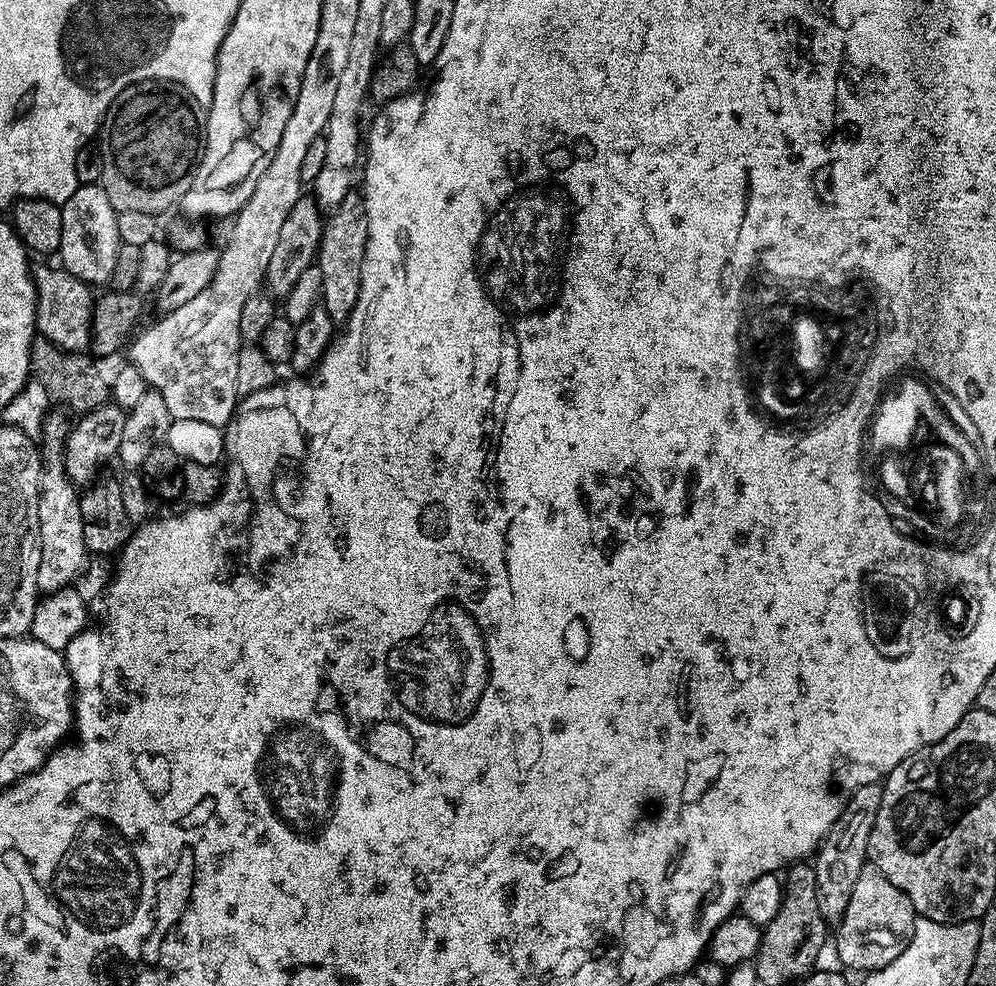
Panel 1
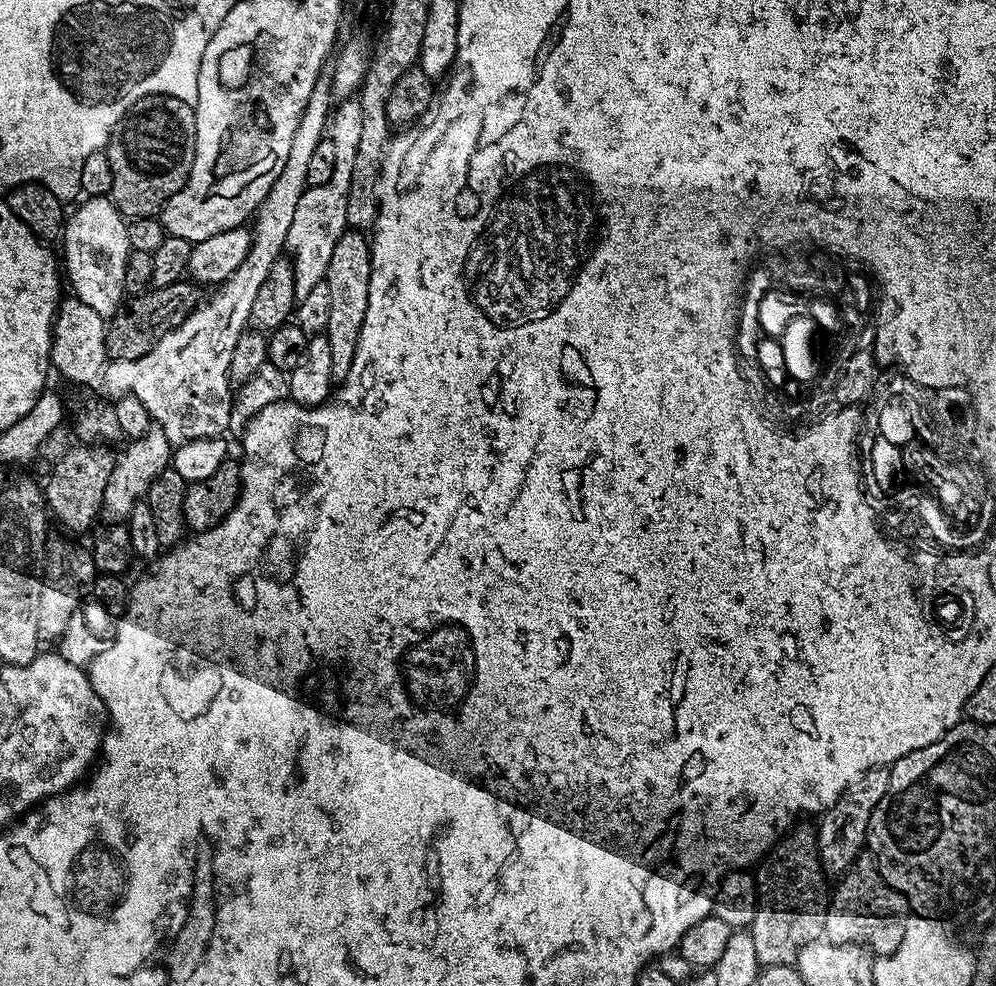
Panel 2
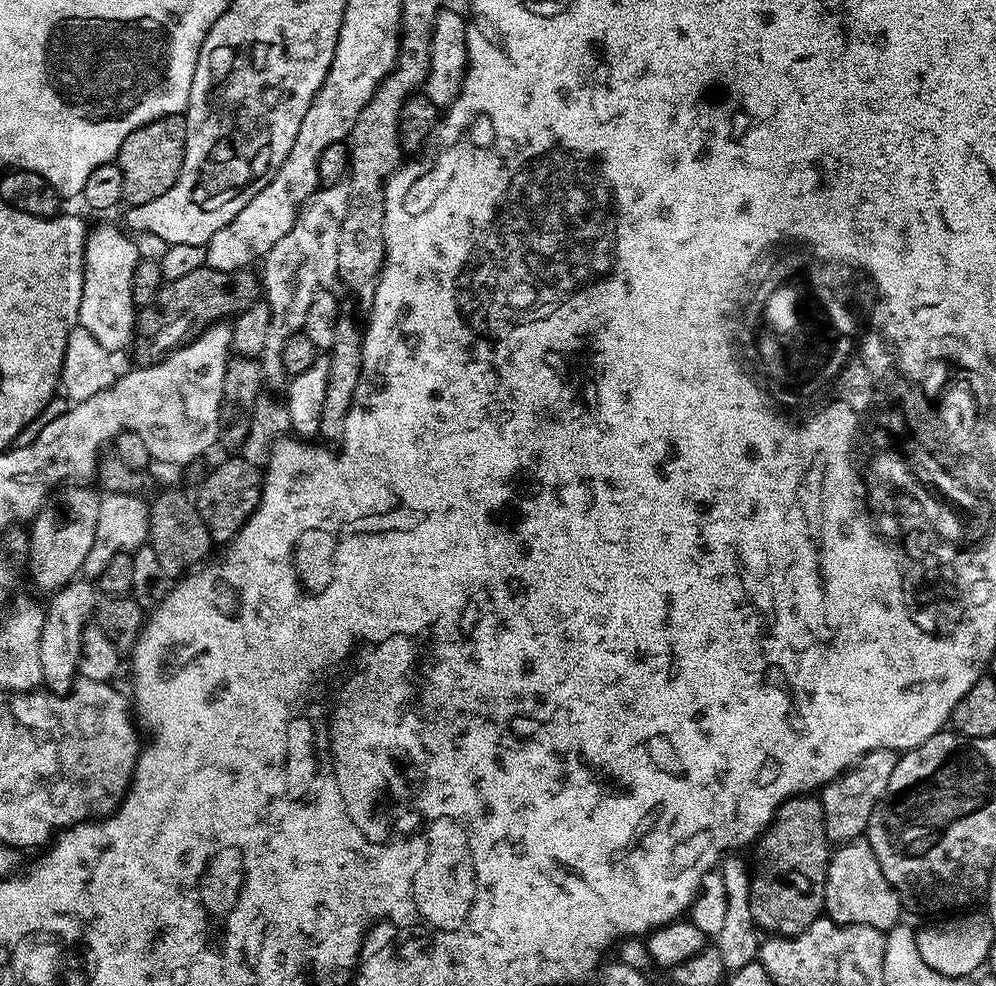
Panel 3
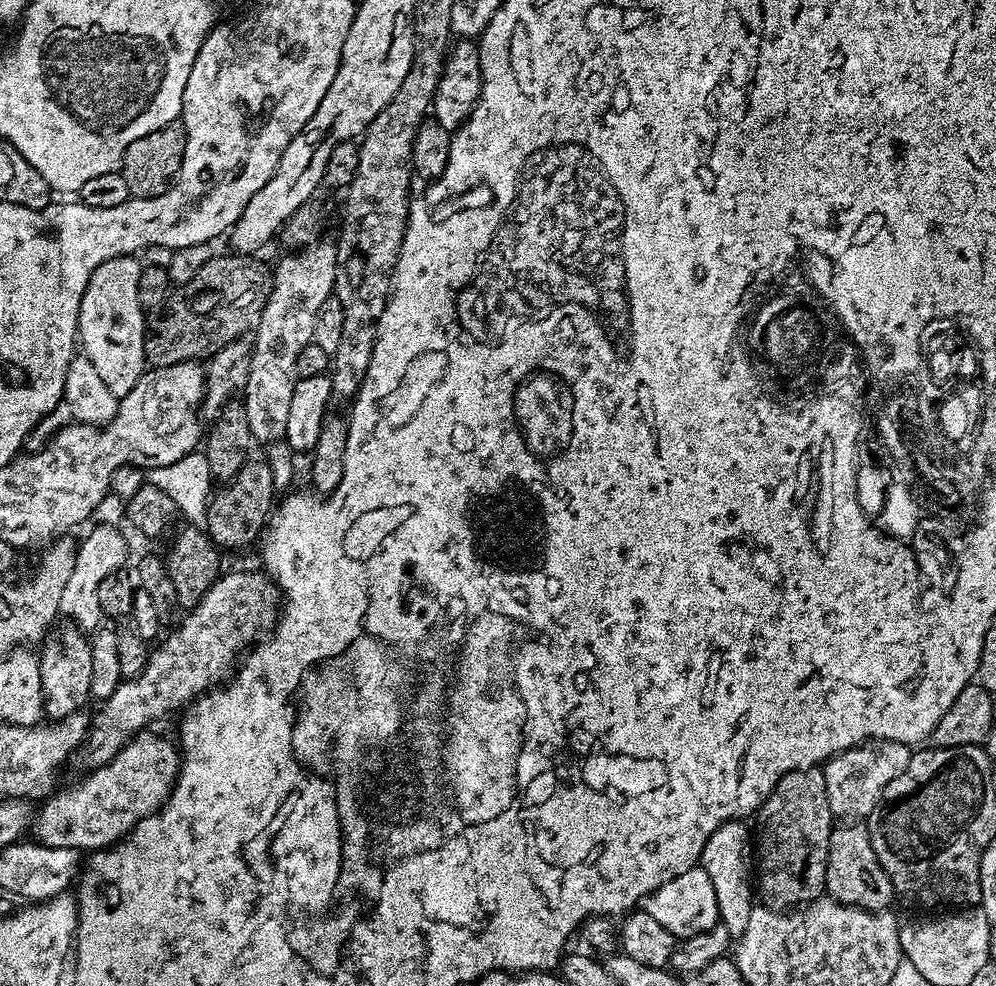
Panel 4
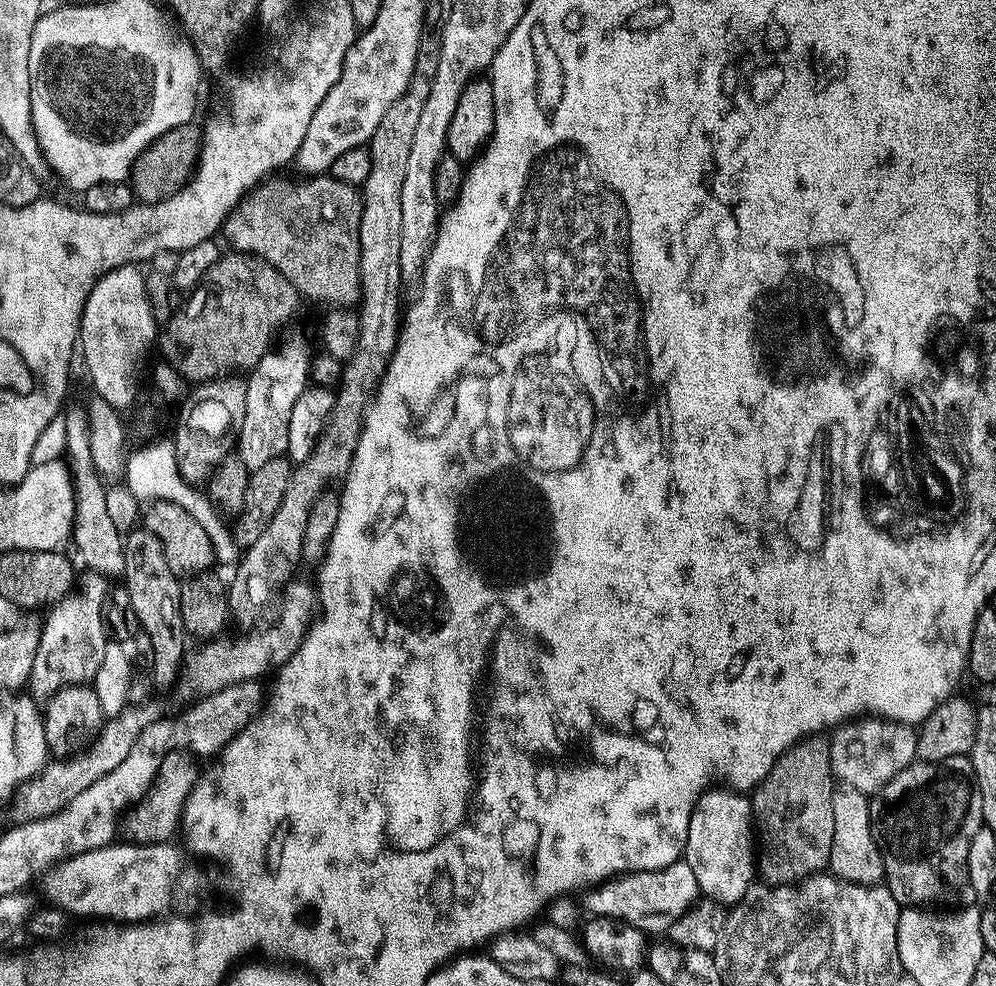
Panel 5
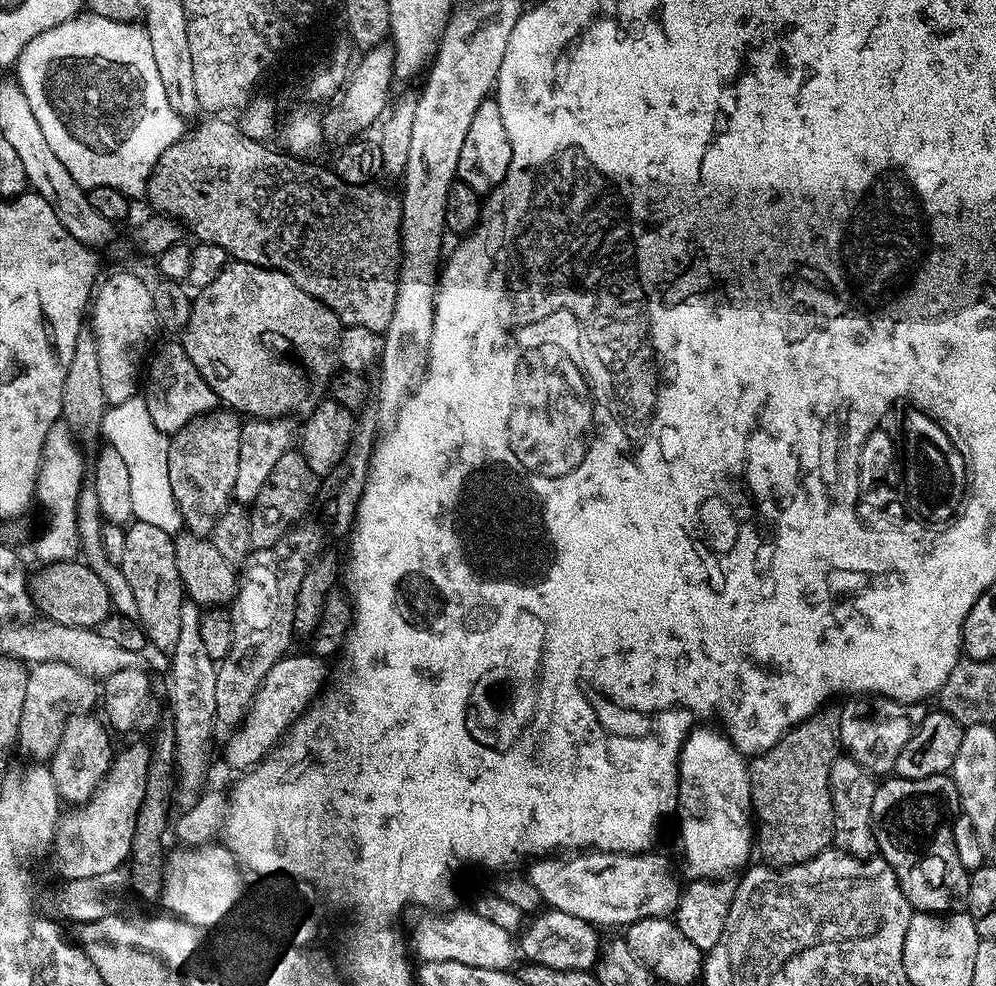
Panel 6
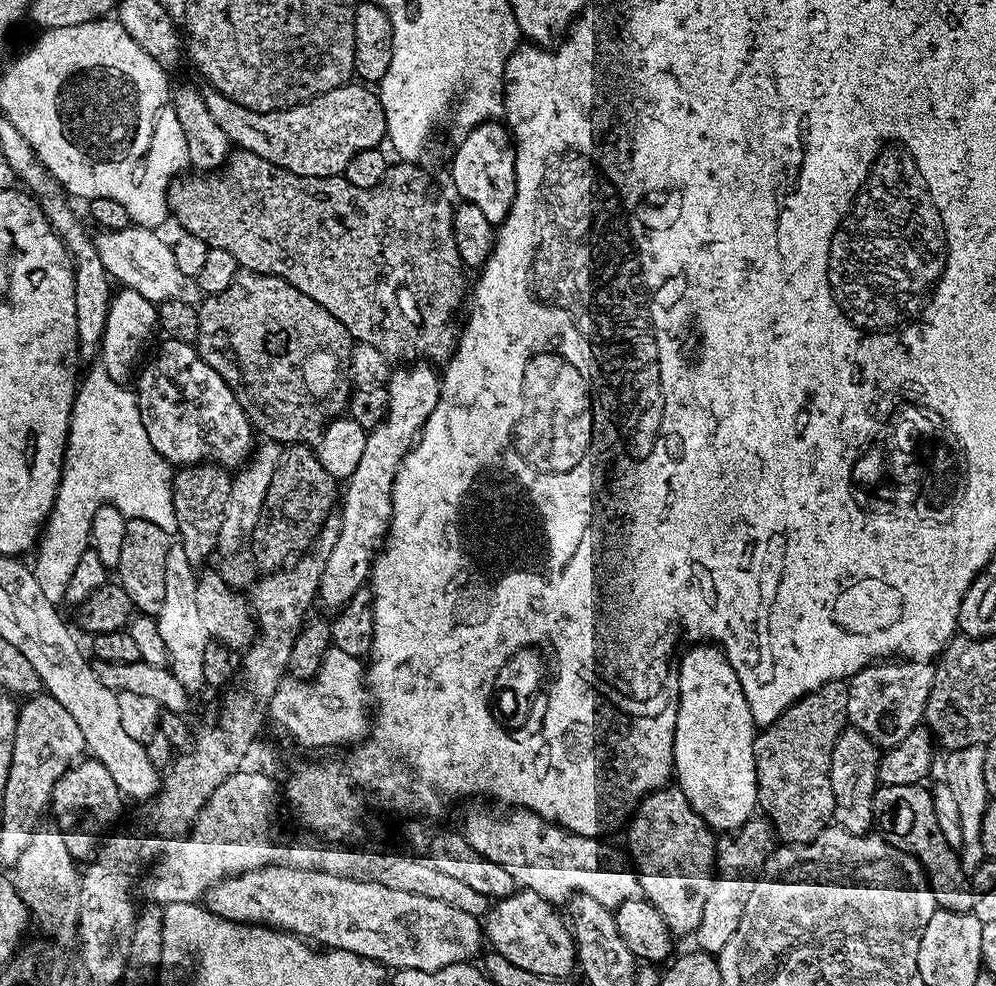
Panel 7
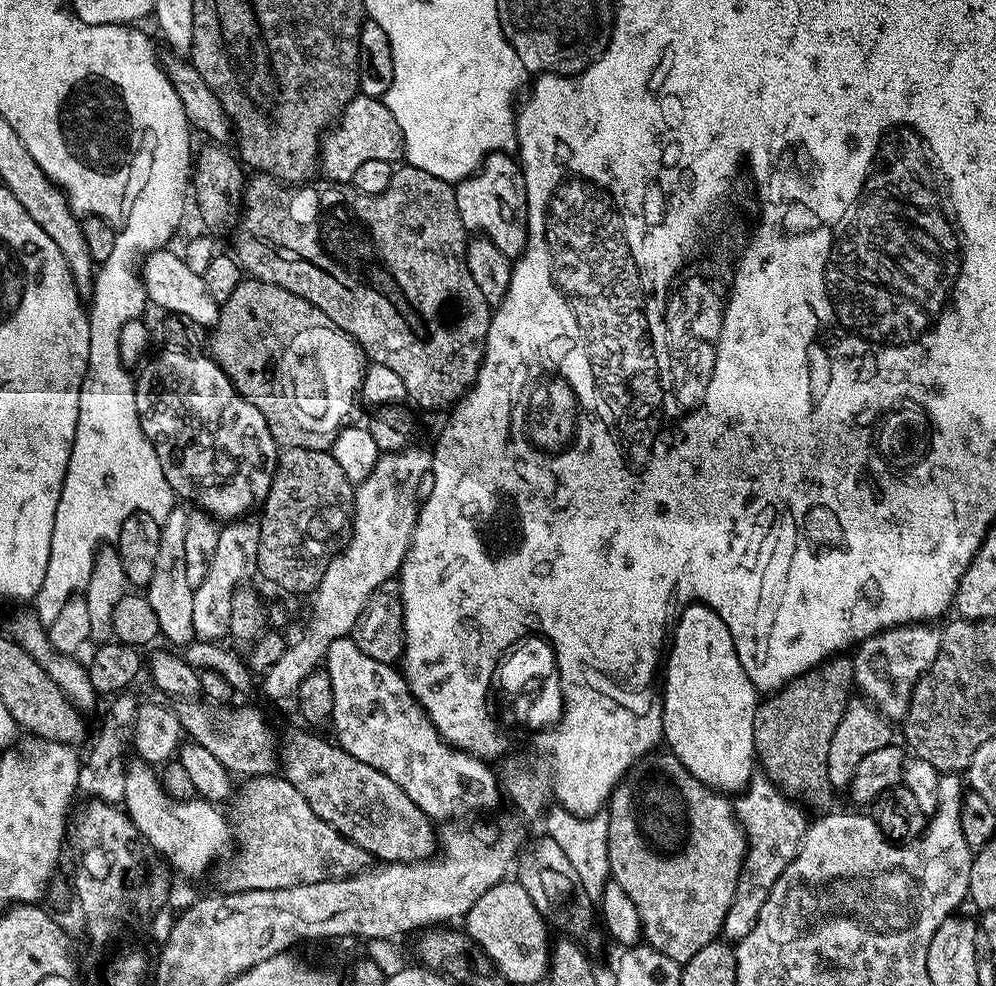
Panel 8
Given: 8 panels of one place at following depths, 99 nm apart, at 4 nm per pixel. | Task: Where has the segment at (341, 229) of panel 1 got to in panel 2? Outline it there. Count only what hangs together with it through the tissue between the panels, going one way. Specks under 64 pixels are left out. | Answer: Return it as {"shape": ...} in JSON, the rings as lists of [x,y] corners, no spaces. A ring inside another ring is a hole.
{"shape":[[[349,230],[338,238],[334,254],[330,254],[330,266],[323,284],[330,290],[330,318],[323,335],[330,342],[333,381],[342,382],[350,374],[354,354],[358,350],[358,334],[366,320],[366,305],[370,303],[370,274],[372,273],[372,246],[369,237],[360,230]]]}

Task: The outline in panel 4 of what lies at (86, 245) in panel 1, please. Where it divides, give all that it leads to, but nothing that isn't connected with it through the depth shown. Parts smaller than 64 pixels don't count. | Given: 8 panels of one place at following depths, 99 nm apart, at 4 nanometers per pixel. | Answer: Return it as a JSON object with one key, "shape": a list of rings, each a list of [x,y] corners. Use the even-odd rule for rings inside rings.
{"shape":[[[119,256],[104,260],[94,274],[88,276],[88,285],[80,303],[78,344],[83,355],[94,362],[102,382],[110,394],[118,398],[130,394],[146,371],[144,358],[144,329],[146,310],[138,302],[138,278],[141,261],[136,256]]]}

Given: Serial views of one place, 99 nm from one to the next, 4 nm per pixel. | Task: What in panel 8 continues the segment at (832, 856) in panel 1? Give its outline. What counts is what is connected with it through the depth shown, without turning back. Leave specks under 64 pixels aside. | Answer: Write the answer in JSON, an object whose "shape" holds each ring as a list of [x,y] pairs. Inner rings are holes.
{"shape":[[[921,622],[919,624],[900,624],[896,628],[887,628],[885,632],[879,632],[868,636],[865,640],[855,645],[852,656],[852,679],[855,687],[860,688],[859,695],[874,705],[885,720],[889,722],[903,721],[908,714],[912,691],[916,689],[916,683],[921,676],[927,672],[934,658],[938,658],[938,646],[940,645],[940,632],[931,623]]]}

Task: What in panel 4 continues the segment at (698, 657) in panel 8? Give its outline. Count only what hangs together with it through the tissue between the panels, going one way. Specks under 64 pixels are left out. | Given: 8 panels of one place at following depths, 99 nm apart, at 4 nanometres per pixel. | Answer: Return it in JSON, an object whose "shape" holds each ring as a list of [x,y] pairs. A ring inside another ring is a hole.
{"shape":[[[727,820],[718,830],[714,830],[704,841],[704,849],[700,855],[700,864],[710,874],[710,882],[714,884],[714,895],[718,897],[718,914],[726,926],[729,937],[738,938],[742,930],[746,930],[746,922],[750,922],[750,910],[754,906],[754,844],[750,839],[750,828],[739,820]]]}

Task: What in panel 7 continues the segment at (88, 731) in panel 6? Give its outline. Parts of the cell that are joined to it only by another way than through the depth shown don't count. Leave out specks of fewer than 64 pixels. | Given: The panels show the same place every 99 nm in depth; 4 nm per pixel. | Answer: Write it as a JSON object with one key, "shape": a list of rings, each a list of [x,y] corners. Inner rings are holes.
{"shape":[[[81,759],[66,774],[62,774],[62,778],[58,778],[52,791],[50,812],[51,815],[56,815],[54,824],[64,835],[66,850],[70,850],[70,854],[78,862],[87,861],[97,851],[102,837],[120,816],[120,800],[122,801],[122,794],[114,778],[110,778],[110,770],[106,770],[106,766],[98,760]]]}

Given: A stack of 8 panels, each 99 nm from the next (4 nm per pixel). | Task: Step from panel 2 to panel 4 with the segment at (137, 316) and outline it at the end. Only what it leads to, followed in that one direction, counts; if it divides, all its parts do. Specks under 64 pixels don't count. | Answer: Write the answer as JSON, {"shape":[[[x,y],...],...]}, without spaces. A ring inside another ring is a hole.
{"shape":[[[220,254],[213,255],[210,262],[206,262],[206,266],[202,266],[202,270],[198,270],[198,274],[194,278],[190,278],[190,282],[179,285],[175,290],[169,292],[168,300],[164,307],[159,309],[155,314],[149,315],[146,320],[146,327],[144,329],[144,358],[145,361],[152,368],[169,368],[175,364],[182,362],[190,362],[191,360],[197,362],[207,361],[215,352],[222,350],[222,346],[226,346],[230,342],[247,337],[249,333],[256,329],[258,322],[262,318],[262,310],[266,306],[266,302],[272,293],[272,272],[269,269],[264,269],[264,264],[252,254],[227,254],[228,256],[220,256]]]}

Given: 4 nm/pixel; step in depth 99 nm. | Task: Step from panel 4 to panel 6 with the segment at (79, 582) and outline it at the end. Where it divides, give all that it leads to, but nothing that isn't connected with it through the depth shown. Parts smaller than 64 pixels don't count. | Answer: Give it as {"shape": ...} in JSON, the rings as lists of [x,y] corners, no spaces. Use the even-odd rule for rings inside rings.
{"shape":[[[47,660],[41,664],[31,665],[28,681],[26,682],[26,702],[20,704],[22,722],[20,723],[20,738],[18,741],[19,751],[24,751],[26,755],[32,756],[33,761],[51,761],[53,754],[58,750],[58,742],[62,742],[62,730],[66,726],[69,716],[77,710],[88,710],[92,703],[98,700],[98,684],[91,676],[84,672],[79,672],[74,666],[66,662],[57,660]]]}

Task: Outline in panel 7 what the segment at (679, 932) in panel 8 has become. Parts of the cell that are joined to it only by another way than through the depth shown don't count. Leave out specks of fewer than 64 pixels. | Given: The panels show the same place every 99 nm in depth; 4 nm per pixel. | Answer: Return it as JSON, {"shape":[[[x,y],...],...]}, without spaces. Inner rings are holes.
{"shape":[[[665,786],[656,792],[648,793],[639,804],[635,805],[631,816],[632,821],[628,824],[626,852],[636,877],[640,879],[640,891],[643,897],[656,908],[658,914],[664,916],[665,924],[671,933],[695,933],[696,927],[702,922],[706,894],[710,894],[712,889],[716,867],[717,837],[708,823],[693,810],[690,802],[686,802],[686,794],[682,794],[679,786]]]}

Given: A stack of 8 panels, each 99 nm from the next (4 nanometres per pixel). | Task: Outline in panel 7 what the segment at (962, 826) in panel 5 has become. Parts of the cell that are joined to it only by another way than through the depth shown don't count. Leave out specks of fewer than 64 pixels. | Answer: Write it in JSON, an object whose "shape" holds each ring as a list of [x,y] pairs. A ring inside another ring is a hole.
{"shape":[[[923,783],[910,786],[877,787],[874,794],[875,823],[885,840],[920,862],[936,895],[936,903],[946,912],[971,912],[974,906],[972,881],[964,872],[957,849],[952,848],[938,827],[938,814],[931,791]]]}

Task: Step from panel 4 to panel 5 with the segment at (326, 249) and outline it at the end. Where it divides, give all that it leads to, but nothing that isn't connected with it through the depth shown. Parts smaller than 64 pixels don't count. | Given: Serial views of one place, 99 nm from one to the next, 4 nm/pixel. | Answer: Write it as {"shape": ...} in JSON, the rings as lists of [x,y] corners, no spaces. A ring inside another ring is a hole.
{"shape":[[[288,336],[282,340],[246,376],[246,418],[238,433],[238,455],[249,470],[266,466],[270,458],[278,458],[287,453],[290,414],[294,410],[294,402],[298,402],[310,384],[314,348],[308,345],[304,336]]]}

